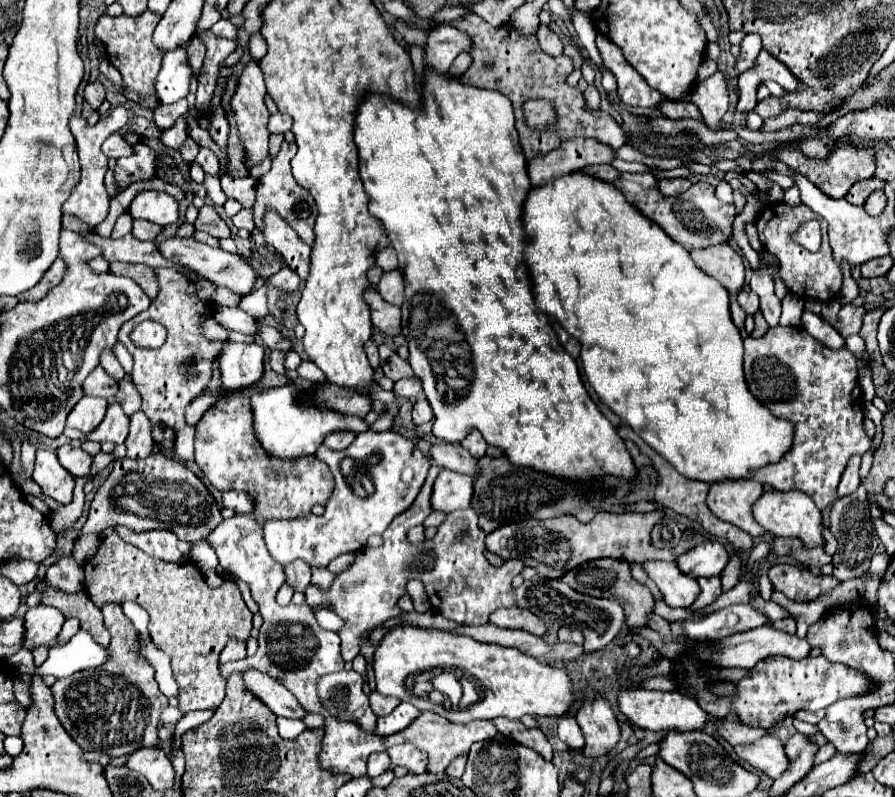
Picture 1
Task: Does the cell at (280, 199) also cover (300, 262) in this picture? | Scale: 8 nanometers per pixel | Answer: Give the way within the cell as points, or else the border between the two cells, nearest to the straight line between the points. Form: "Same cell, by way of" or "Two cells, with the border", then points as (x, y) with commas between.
Two cells, with the border (263, 231), (265, 214), (268, 209), (271, 209), (297, 232), (301, 240), (304, 240), (308, 245), (312, 245)

